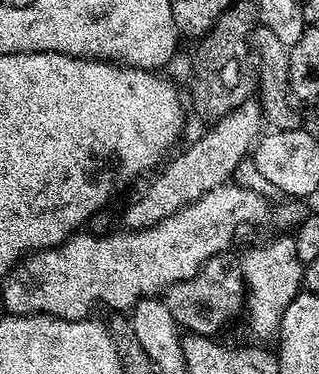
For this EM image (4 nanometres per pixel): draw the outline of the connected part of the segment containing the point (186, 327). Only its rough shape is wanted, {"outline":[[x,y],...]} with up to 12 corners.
{"outline":[[224,252],[165,291],[184,331],[218,335],[245,306],[242,269]]}

